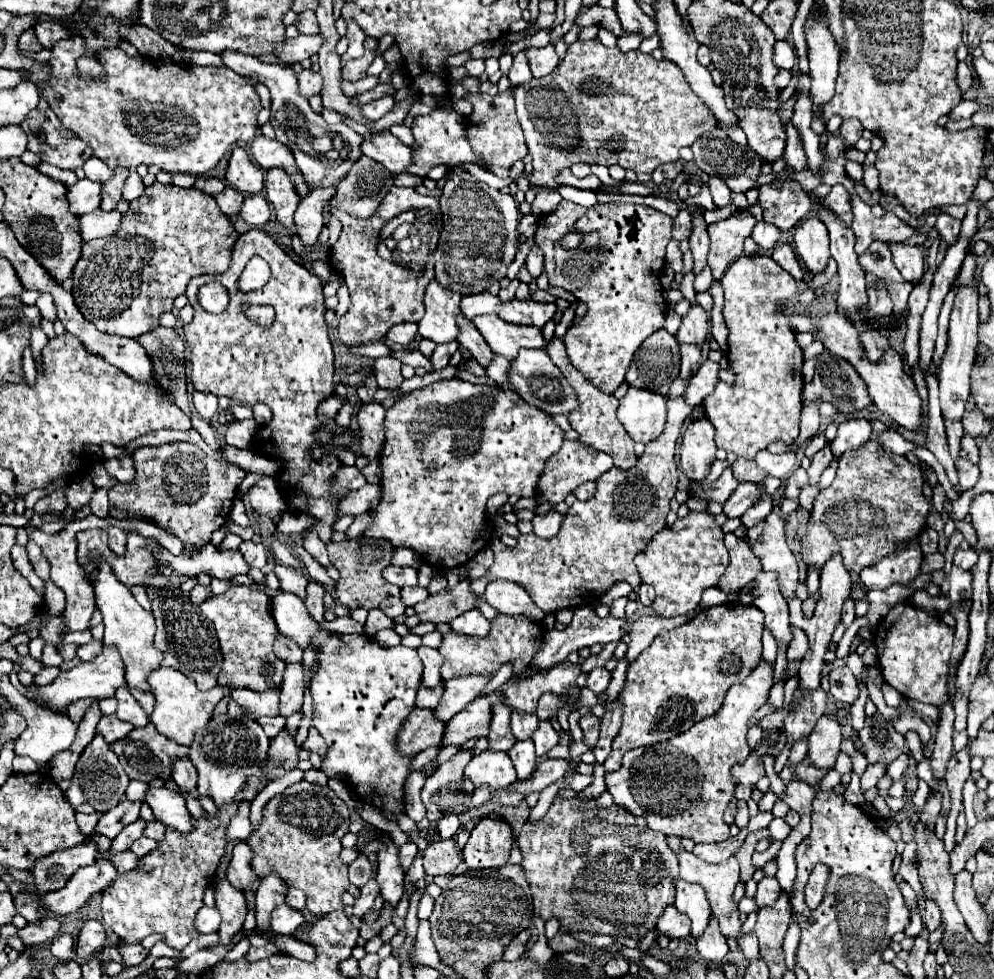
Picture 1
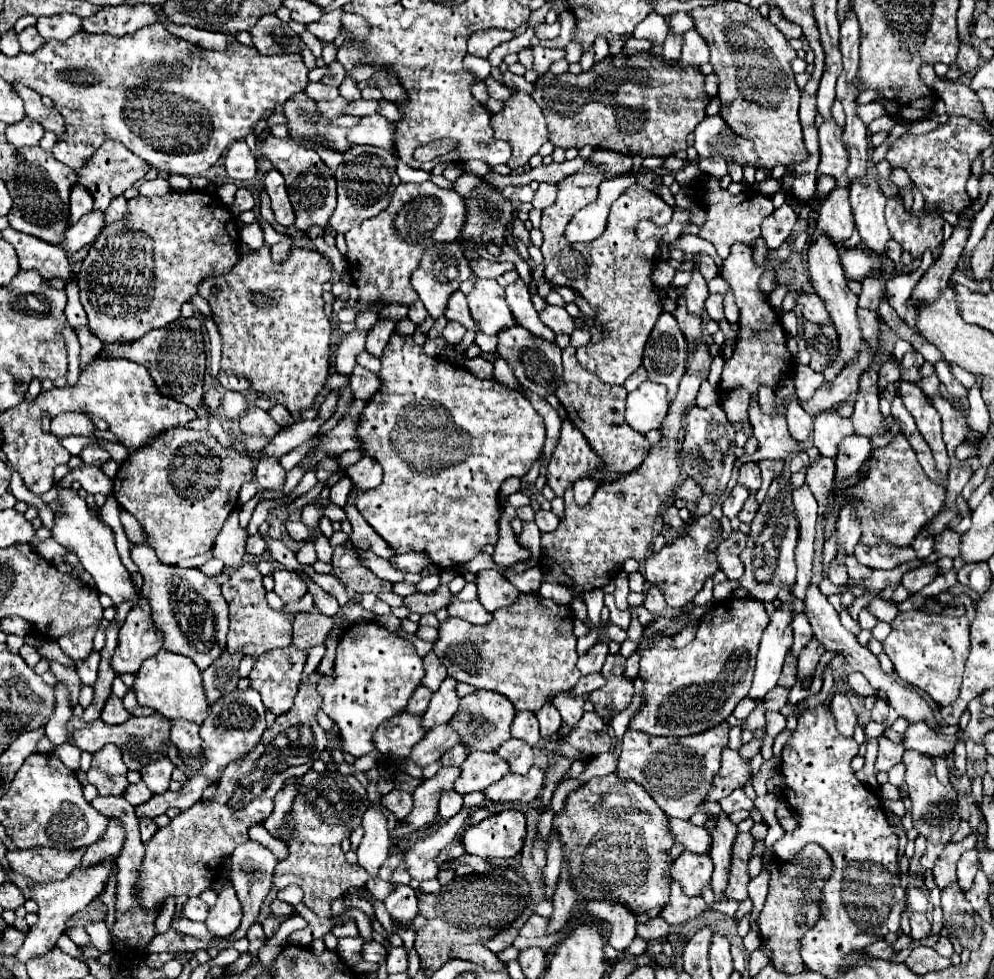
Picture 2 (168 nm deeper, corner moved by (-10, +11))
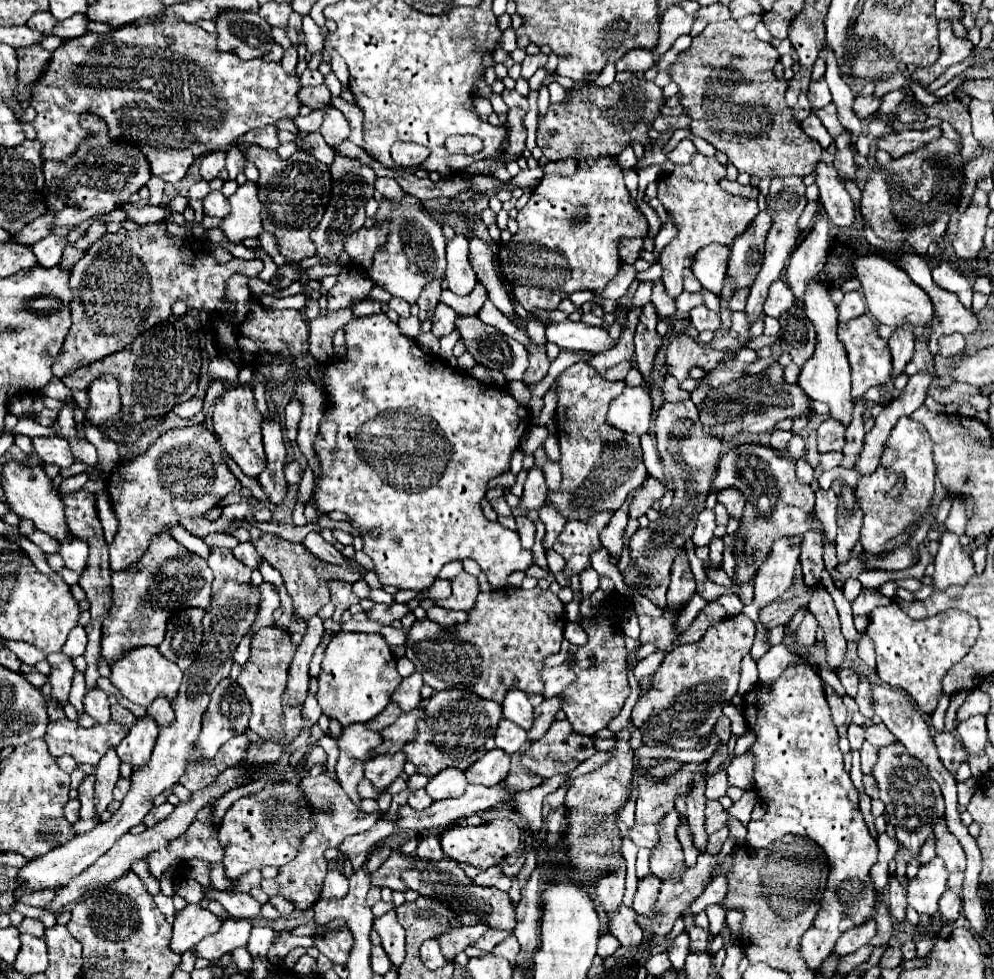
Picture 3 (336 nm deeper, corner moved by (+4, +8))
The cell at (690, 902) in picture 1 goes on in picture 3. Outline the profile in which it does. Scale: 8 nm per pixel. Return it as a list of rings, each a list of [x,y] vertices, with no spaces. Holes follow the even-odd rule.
[[[675,810],[665,812],[665,816],[659,822],[659,846],[651,850],[651,872],[663,880],[669,880],[673,876],[679,876],[685,870],[683,862],[683,850],[675,836],[675,830],[679,826],[679,816]]]

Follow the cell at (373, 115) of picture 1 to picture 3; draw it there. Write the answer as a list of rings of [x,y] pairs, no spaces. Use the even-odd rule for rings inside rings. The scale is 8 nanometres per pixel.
[[[313,110],[309,116],[297,116],[293,124],[297,126],[297,132],[317,132],[323,122],[323,110]]]

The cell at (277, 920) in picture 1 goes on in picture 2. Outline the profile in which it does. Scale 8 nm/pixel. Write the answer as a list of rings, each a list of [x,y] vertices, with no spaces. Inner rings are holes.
[[[275,899],[275,901],[271,903],[271,911],[273,911],[275,917],[285,919],[285,917],[289,917],[289,915],[293,913],[293,905],[287,903],[287,901],[279,901],[279,899]]]

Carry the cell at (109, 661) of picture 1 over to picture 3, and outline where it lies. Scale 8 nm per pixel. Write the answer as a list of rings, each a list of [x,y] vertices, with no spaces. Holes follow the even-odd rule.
[[[163,532],[151,540],[147,552],[129,568],[111,574],[113,602],[103,620],[101,654],[113,662],[123,652],[139,646],[159,646],[165,638],[169,618],[183,608],[207,608],[211,600],[213,574],[207,562],[189,552],[171,534]]]

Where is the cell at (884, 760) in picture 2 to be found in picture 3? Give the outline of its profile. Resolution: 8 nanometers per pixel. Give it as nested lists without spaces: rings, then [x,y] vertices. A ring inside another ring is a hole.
[[[863,744],[863,748],[861,748],[861,770],[863,770],[863,774],[871,774],[875,762],[877,762],[877,748],[871,744]]]

